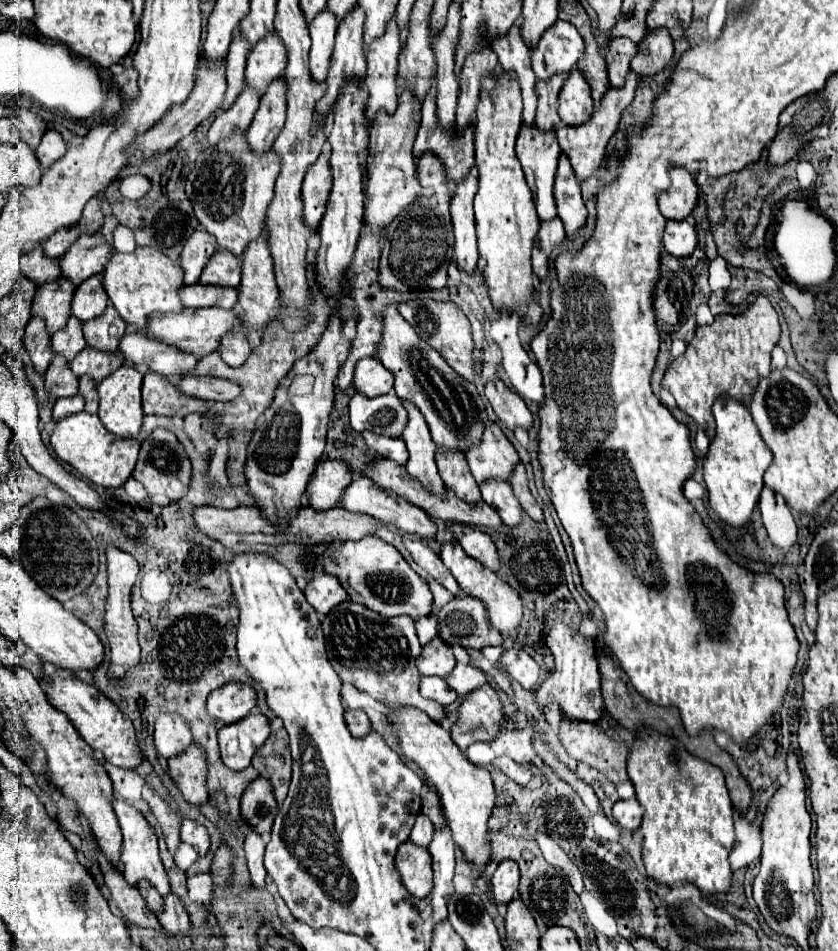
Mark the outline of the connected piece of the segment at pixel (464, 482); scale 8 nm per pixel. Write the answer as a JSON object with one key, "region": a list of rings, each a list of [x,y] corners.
{"region":[[[438,447],[436,465],[438,465],[442,481],[448,487],[452,487],[456,491],[456,495],[460,495],[460,499],[464,499],[468,503],[480,501],[478,483],[474,481],[472,473],[468,469],[468,463],[466,463],[466,455],[462,451]]]}

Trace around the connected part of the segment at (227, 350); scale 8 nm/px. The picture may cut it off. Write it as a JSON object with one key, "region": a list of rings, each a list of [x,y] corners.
{"region":[[[236,329],[236,331],[228,333],[228,335],[222,339],[220,355],[222,355],[222,359],[224,359],[230,367],[240,367],[240,365],[244,365],[250,353],[252,353],[252,349],[250,349],[250,343],[246,341],[246,335],[244,335],[242,329]]]}

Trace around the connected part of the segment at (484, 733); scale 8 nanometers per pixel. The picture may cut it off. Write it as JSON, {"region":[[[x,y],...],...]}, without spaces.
{"region":[[[486,683],[472,691],[458,709],[458,721],[452,725],[452,741],[466,751],[476,741],[492,741],[504,719],[498,693]]]}

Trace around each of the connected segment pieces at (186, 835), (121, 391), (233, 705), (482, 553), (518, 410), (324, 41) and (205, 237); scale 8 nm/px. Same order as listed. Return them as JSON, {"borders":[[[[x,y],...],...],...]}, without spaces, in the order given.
{"borders":[[[[184,819],[180,837],[182,837],[182,841],[186,841],[198,853],[198,857],[204,857],[208,853],[208,849],[210,849],[210,835],[208,835],[208,831],[206,831],[204,825],[200,825],[196,821]]],[[[122,365],[116,369],[112,375],[108,375],[100,385],[98,385],[98,395],[100,395],[100,409],[98,417],[102,425],[118,435],[118,437],[138,437],[142,423],[144,423],[144,411],[142,411],[142,397],[140,397],[140,387],[142,387],[142,373],[138,373],[130,365]]],[[[226,683],[218,689],[214,689],[208,695],[208,713],[222,721],[222,723],[234,723],[242,717],[246,717],[254,705],[256,705],[256,689],[248,687],[244,683]]],[[[452,527],[456,541],[464,547],[464,551],[478,559],[484,567],[498,573],[500,569],[500,557],[496,551],[496,545],[492,543],[492,537],[484,531],[474,531],[472,527]]],[[[488,379],[484,395],[488,397],[490,405],[494,407],[494,413],[506,427],[514,429],[516,425],[520,425],[528,429],[532,425],[532,413],[528,411],[526,403],[516,391],[506,387],[502,379]]],[[[322,9],[316,19],[308,25],[310,37],[312,37],[312,49],[310,49],[310,71],[316,81],[324,81],[328,77],[330,59],[334,51],[334,35],[336,35],[338,19],[332,15],[330,9]]],[[[196,229],[190,239],[184,245],[180,263],[184,269],[184,283],[192,285],[200,279],[200,273],[204,269],[204,265],[208,263],[208,259],[218,251],[218,243],[214,239],[214,235],[210,235],[204,229]]]]}

